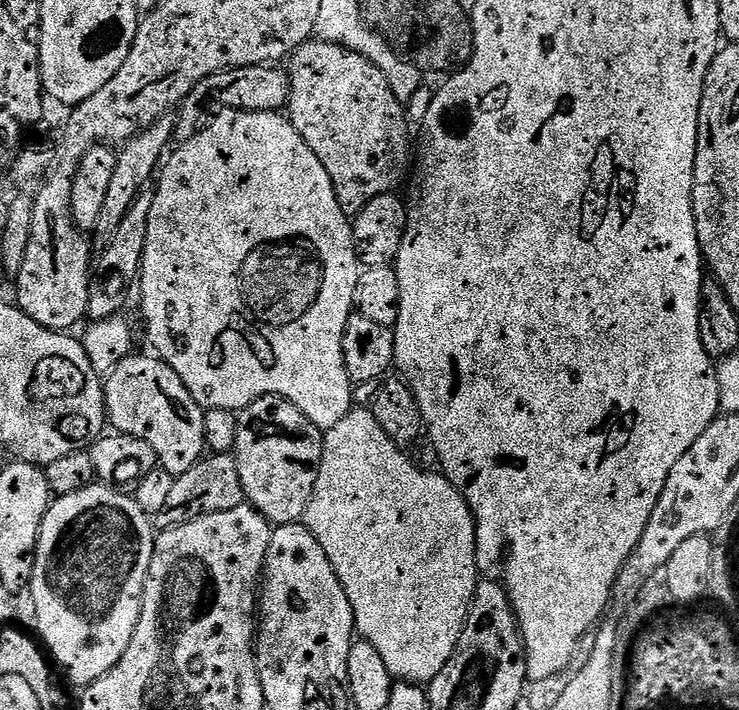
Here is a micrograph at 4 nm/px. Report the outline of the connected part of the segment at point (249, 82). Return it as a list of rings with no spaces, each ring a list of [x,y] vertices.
[[[259,64],[245,68],[227,68],[224,72],[207,76],[198,86],[194,86],[192,93],[179,105],[178,113],[180,112],[180,120],[186,127],[195,129],[201,123],[200,115],[207,104],[221,104],[221,109],[238,112],[280,112],[287,109],[291,95],[292,84],[283,67]]]

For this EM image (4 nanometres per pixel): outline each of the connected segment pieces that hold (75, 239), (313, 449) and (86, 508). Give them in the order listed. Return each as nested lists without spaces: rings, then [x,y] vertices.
[[[41,183],[33,206],[33,224],[25,261],[14,277],[14,300],[44,328],[67,333],[88,312],[92,284],[94,288],[94,252],[92,256],[87,238],[72,221],[71,200],[64,200],[64,188],[60,188],[60,184],[45,188]]]
[[[263,396],[254,401],[249,408],[239,413],[237,422],[237,440],[234,459],[238,466],[238,478],[244,487],[247,503],[257,508],[273,526],[295,524],[303,521],[304,512],[314,494],[318,482],[318,470],[322,466],[324,453],[324,432],[298,410],[289,400],[281,396]]]
[[[93,482],[88,487],[78,490],[76,493],[56,496],[49,503],[46,514],[42,518],[40,533],[36,539],[36,561],[34,562],[32,582],[30,585],[32,608],[36,611],[36,628],[40,631],[41,636],[39,636],[39,639],[46,649],[47,655],[55,663],[57,660],[64,667],[65,674],[74,683],[80,684],[79,686],[93,684],[95,680],[102,678],[102,674],[109,672],[122,658],[122,654],[126,654],[126,650],[130,646],[130,638],[134,638],[134,630],[138,626],[138,618],[142,610],[144,587],[146,586],[146,578],[148,577],[150,562],[154,554],[154,546],[156,545],[156,536],[154,535],[154,531],[152,532],[151,522],[148,521],[151,520],[149,513],[141,509],[131,495],[123,496],[122,493],[115,492],[114,489],[107,488],[106,485],[100,483]]]

